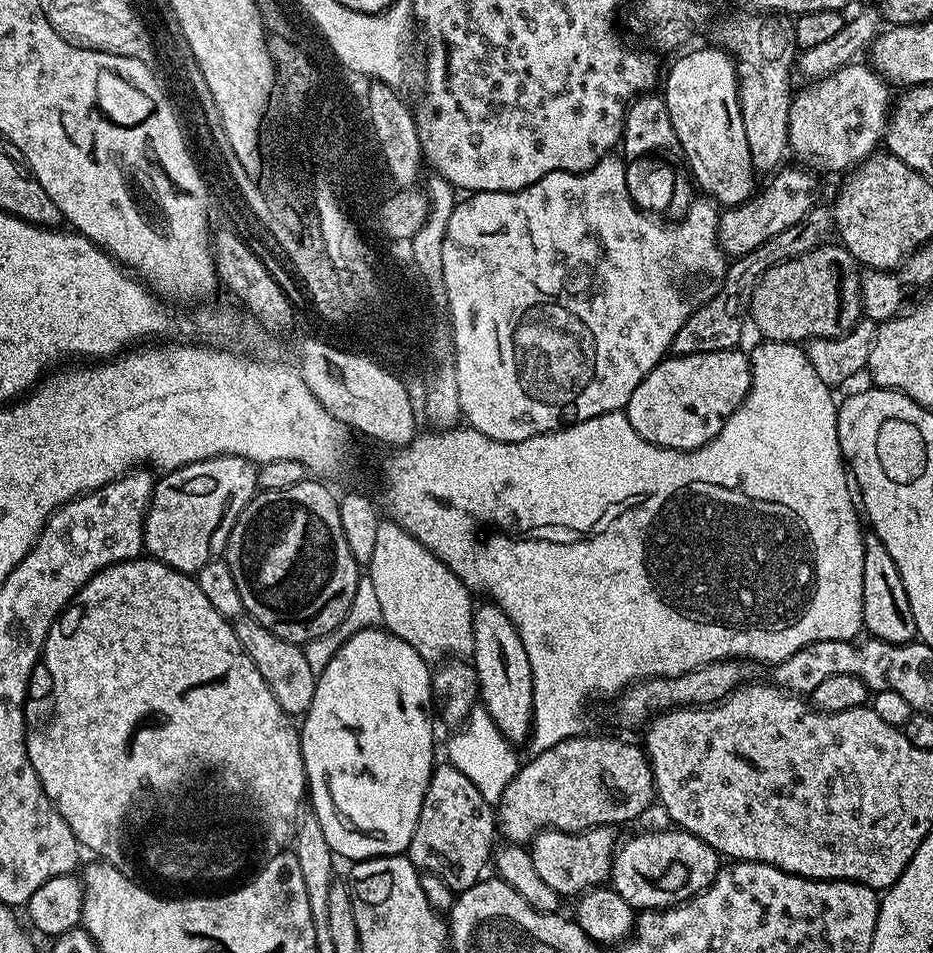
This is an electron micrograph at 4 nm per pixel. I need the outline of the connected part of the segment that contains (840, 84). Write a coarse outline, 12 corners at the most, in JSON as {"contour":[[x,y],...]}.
{"contour":[[853,62],[793,95],[788,147],[847,173],[881,147],[890,85]]}

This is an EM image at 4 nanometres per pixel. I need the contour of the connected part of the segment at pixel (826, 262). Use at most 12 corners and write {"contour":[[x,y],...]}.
{"contour":[[821,243],[756,281],[764,340],[811,342],[862,319],[861,265]]}

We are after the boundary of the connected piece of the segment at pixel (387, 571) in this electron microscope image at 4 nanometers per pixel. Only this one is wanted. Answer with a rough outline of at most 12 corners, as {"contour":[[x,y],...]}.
{"contour":[[381,519],[366,574],[426,661],[472,651],[473,593]]}

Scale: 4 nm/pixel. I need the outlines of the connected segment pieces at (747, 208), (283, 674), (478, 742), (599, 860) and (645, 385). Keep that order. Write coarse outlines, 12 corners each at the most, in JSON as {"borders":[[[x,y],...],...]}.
{"borders":[[[781,167],[764,193],[720,212],[725,257],[758,250],[817,203],[807,167]],[[253,616],[234,627],[278,706],[300,718],[318,674],[303,647],[278,639]],[[482,706],[448,740],[447,763],[499,805],[521,766]],[[612,826],[540,832],[534,870],[560,898],[607,885]],[[740,350],[669,355],[626,415],[648,444],[711,442],[751,391]]]}

